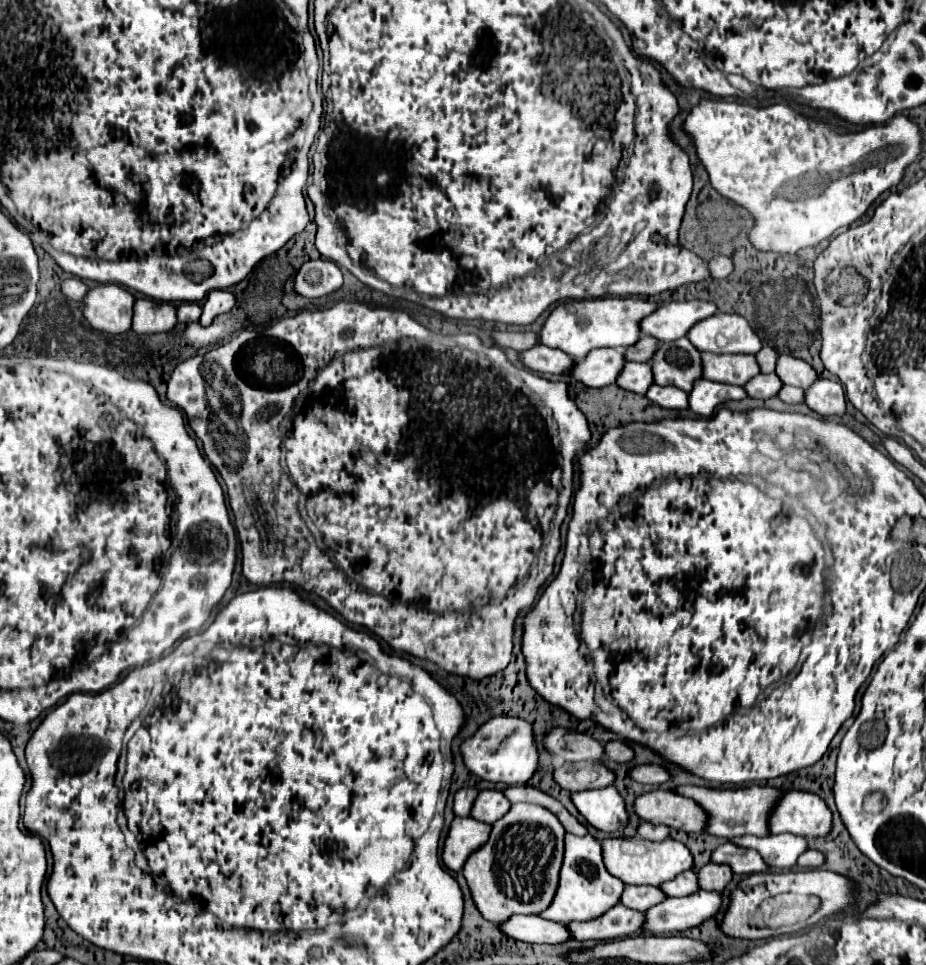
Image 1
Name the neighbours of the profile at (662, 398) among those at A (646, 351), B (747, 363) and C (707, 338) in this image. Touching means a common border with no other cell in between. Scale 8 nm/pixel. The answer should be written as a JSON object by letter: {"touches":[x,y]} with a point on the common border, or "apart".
{"A":"apart","B":"apart","C":"apart"}

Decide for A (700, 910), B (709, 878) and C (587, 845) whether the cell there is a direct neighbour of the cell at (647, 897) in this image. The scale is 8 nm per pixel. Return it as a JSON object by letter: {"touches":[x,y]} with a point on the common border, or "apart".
{"A":{"touches":[654,905]},"B":"apart","C":{"touches":[621,893]}}

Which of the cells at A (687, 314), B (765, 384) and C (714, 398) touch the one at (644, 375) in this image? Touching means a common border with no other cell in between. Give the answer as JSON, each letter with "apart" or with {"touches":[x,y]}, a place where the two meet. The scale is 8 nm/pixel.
{"A":"apart","B":"apart","C":"apart"}

